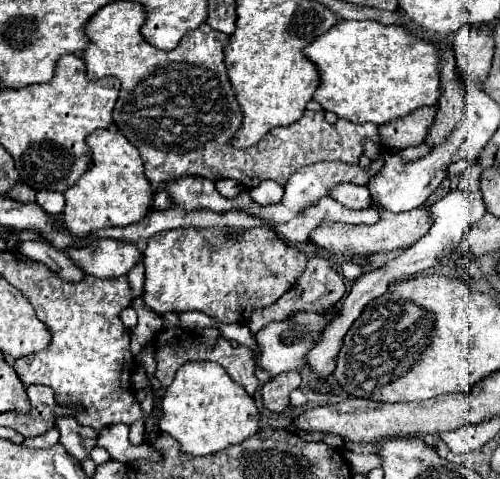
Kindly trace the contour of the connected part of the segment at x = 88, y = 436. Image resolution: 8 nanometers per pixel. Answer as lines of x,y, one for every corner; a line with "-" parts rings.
60,416
54,422
54,428
60,432
60,444
80,462
90,454
90,450
96,446
98,432
94,428
86,428
78,424
72,416

